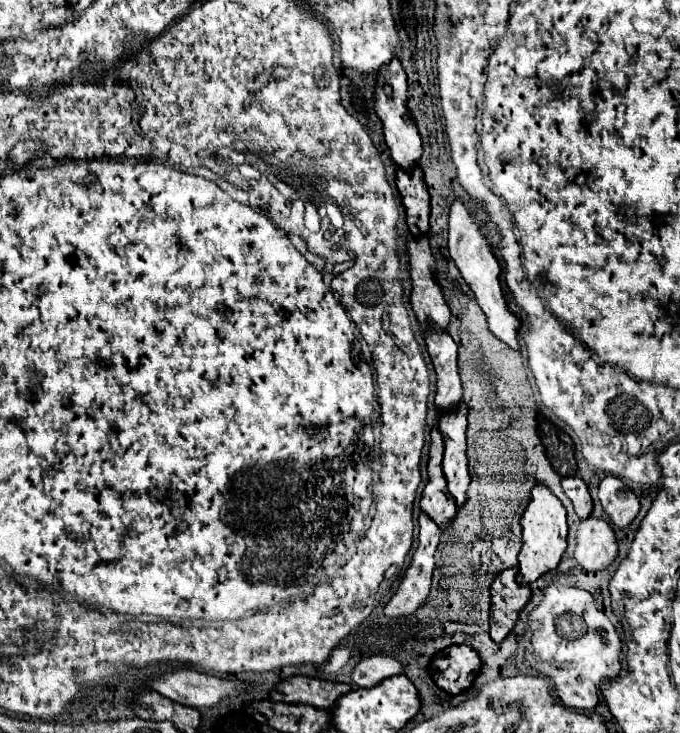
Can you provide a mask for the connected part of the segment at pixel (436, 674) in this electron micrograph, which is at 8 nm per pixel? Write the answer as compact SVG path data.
M449 646L433 656L429 672L439 688L457 696L473 686L481 672L481 658L471 646Z

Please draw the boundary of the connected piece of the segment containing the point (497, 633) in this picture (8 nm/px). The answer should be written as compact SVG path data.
M509 568L495 578L491 594L491 638L501 644L515 628L519 612L531 600L531 590L517 582L517 568Z

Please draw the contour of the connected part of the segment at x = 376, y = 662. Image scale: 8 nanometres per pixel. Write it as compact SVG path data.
M371 656L361 660L353 670L353 682L359 688L373 688L381 680L403 672L403 664L393 656Z

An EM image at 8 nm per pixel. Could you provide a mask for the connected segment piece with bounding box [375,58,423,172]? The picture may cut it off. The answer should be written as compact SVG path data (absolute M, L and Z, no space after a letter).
M393 58L393 62L389 62L385 68L379 70L377 84L375 84L375 110L377 110L377 116L383 122L385 142L391 150L391 158L403 170L413 172L413 168L421 160L423 146L421 146L421 136L417 132L417 126L407 112L407 74L405 74L398 58Z

